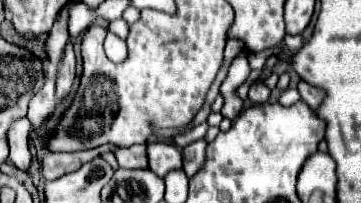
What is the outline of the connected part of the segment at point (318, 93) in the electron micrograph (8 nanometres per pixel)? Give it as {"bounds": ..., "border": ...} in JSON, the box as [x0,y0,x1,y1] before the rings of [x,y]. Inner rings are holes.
{"bounds":[298,82,326,108],"border":[[[300,82],[298,84],[298,90],[300,90],[300,96],[302,96],[302,100],[310,106],[310,108],[318,108],[320,104],[322,104],[322,98],[326,96],[326,92],[322,90],[322,88],[316,88],[316,86],[310,86],[308,82]]]}

